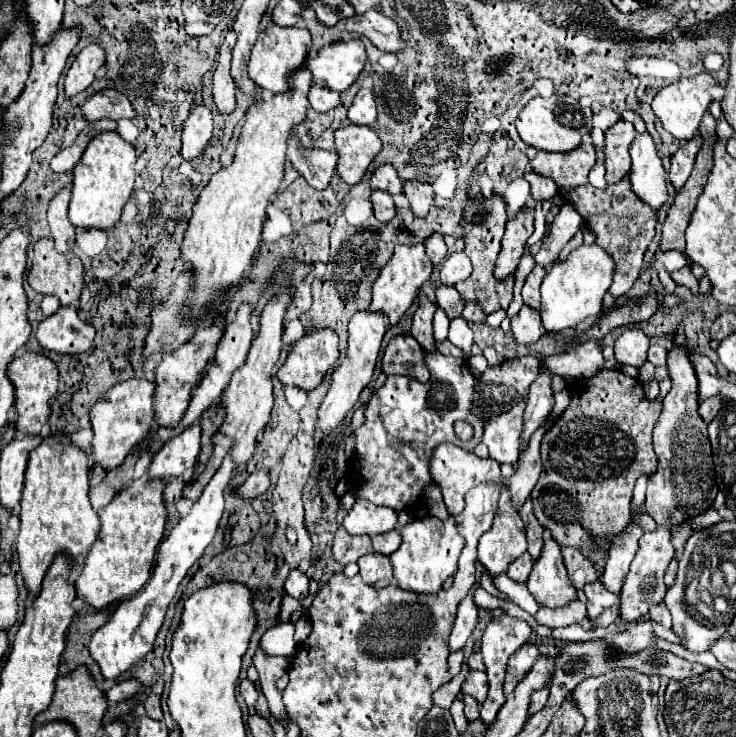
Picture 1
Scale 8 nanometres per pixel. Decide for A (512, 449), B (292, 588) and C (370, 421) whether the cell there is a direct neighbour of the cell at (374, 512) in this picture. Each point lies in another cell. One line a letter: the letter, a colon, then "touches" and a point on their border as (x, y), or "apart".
A: apart
B: apart
C: touches (378, 505)

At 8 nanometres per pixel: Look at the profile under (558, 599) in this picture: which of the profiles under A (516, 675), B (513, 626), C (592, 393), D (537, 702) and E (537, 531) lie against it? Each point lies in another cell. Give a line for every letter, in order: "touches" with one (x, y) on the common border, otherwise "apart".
A: apart
B: apart
C: touches (554, 539)
D: apart
E: touches (542, 546)

